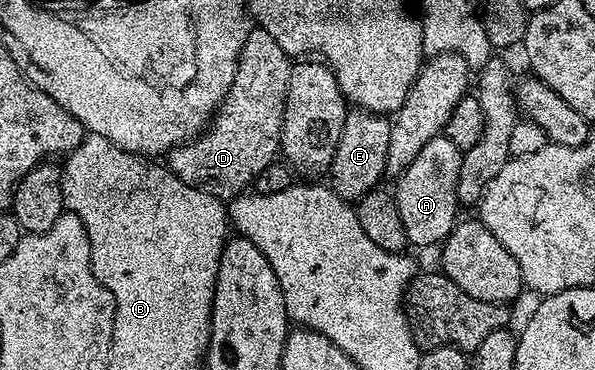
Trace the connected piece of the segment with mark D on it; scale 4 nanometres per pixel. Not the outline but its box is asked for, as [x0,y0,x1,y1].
[165,29,292,201]

